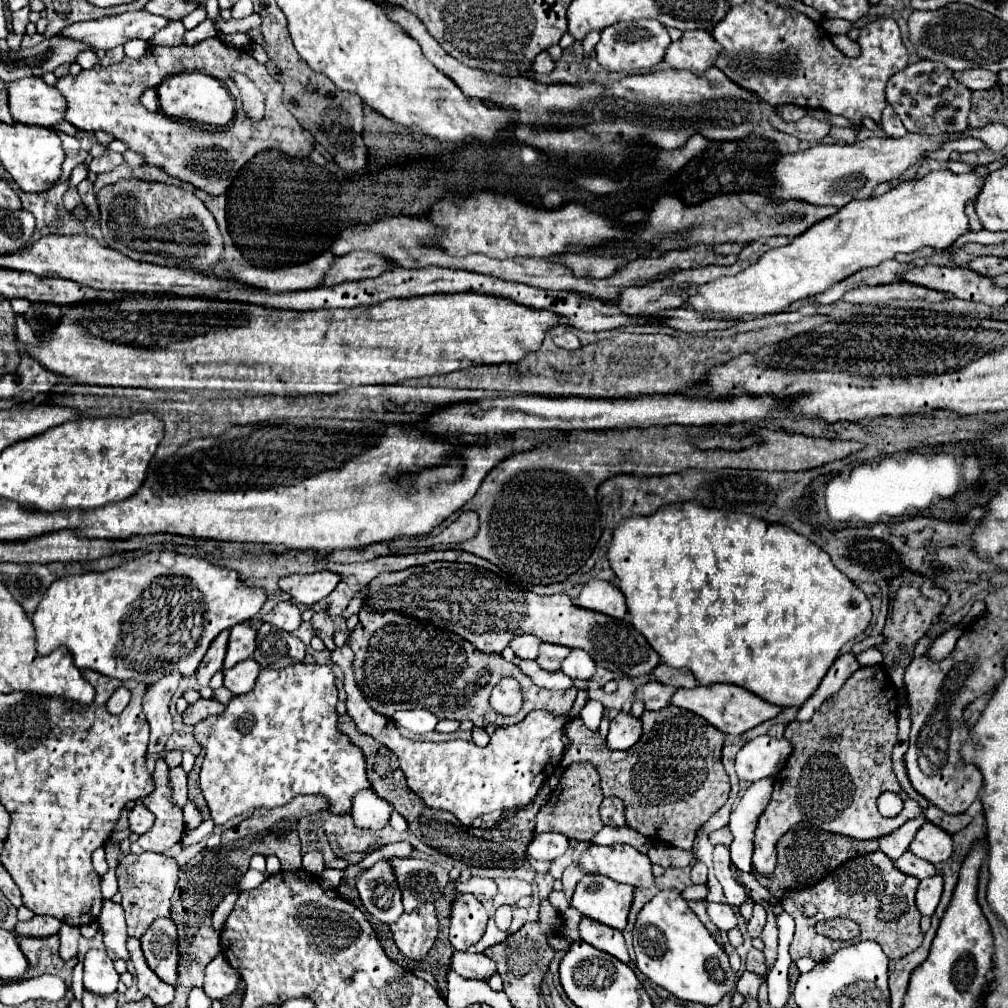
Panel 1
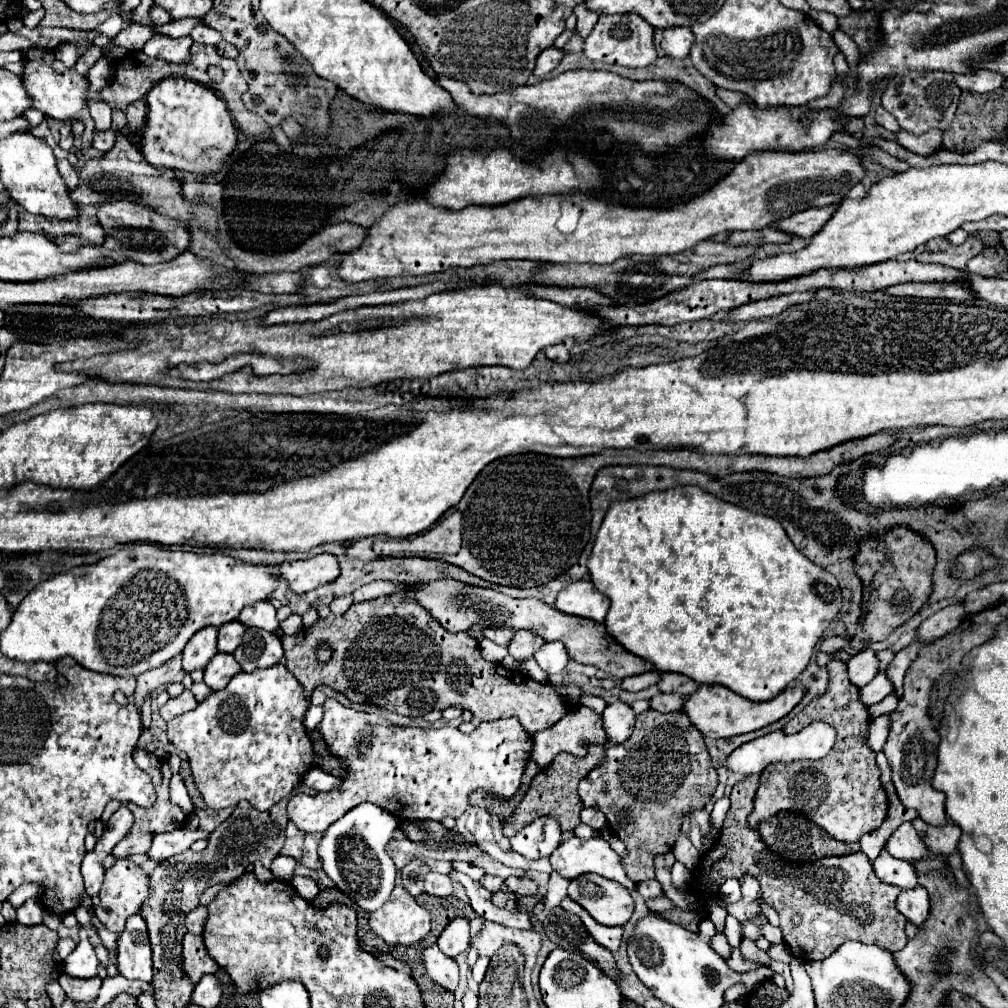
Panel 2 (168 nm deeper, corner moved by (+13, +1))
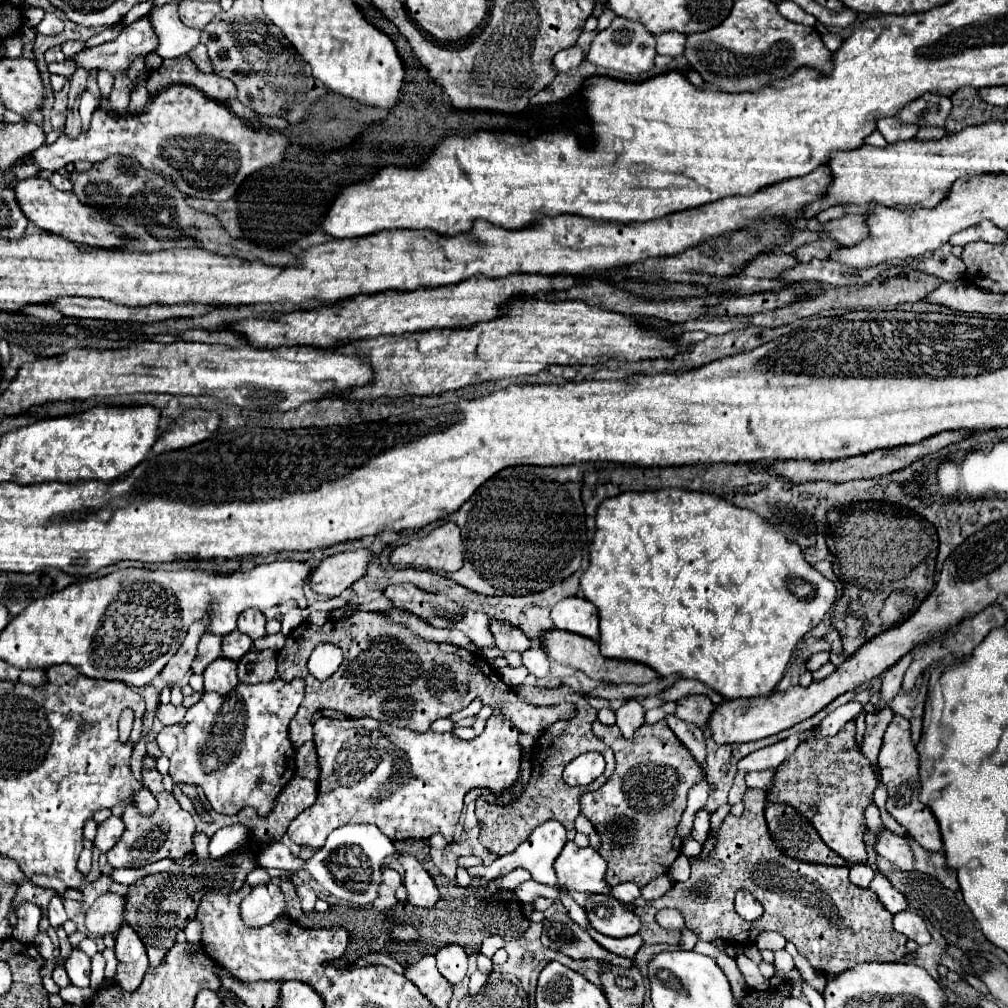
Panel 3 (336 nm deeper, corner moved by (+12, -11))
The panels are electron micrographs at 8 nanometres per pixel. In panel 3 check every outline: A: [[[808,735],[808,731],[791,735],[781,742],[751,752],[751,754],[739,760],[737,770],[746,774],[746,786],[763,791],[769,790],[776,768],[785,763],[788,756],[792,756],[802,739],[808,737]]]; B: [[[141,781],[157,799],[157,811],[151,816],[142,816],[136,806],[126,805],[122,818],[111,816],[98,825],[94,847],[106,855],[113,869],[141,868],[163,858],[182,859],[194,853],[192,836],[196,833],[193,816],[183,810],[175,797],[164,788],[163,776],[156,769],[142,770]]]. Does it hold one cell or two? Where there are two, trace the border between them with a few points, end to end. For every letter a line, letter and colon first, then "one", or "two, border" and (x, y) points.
A: two, border (774, 771), (749, 771), (746, 774)
B: two, border (122, 818), (124, 830), (120, 838), (106, 854)

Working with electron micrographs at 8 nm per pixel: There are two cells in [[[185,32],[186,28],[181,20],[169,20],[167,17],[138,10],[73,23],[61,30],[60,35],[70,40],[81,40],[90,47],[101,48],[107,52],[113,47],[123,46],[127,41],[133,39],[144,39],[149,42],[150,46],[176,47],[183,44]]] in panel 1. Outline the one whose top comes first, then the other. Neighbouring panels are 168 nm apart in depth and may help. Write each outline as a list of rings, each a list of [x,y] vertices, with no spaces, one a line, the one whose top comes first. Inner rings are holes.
[[[145,10],[128,11],[119,15],[109,15],[100,17],[100,19],[92,19],[73,23],[61,30],[60,35],[70,40],[81,40],[90,47],[101,48],[105,52],[112,50],[113,47],[123,46],[127,41],[133,39],[151,40],[157,32],[164,27],[168,27],[170,20],[167,17],[152,15]]]
[[[170,20],[168,27],[164,27],[148,40],[150,46],[176,47],[183,44],[186,28],[181,20]]]

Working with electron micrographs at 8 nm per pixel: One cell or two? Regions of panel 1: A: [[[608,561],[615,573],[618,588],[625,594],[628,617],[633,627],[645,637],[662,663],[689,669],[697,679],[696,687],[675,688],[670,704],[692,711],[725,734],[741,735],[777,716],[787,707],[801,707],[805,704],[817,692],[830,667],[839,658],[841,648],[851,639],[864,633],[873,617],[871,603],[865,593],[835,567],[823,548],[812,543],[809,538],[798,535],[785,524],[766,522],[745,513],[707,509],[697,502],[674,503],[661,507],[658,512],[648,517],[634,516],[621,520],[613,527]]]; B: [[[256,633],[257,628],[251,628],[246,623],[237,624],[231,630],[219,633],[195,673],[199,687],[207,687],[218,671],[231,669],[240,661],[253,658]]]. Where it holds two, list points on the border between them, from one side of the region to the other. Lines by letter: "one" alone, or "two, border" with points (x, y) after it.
A: two, border (698, 684), (713, 682), (736, 684), (767, 702), (776, 704), (782, 709)
B: two, border (230, 630), (225, 650), (222, 669)

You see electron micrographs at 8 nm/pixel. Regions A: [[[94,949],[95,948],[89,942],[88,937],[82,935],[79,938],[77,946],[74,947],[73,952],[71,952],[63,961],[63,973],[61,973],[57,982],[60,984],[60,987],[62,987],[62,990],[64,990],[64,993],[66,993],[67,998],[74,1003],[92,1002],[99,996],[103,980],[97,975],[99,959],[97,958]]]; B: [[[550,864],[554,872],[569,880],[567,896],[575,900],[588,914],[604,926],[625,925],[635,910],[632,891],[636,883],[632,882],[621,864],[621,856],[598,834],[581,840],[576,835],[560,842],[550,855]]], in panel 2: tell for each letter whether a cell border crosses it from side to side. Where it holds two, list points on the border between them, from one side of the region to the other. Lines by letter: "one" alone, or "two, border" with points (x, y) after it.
A: two, border (63, 973), (85, 978), (96, 975)
B: two, border (569, 880), (577, 875), (593, 872), (611, 881), (620, 883), (631, 892)

